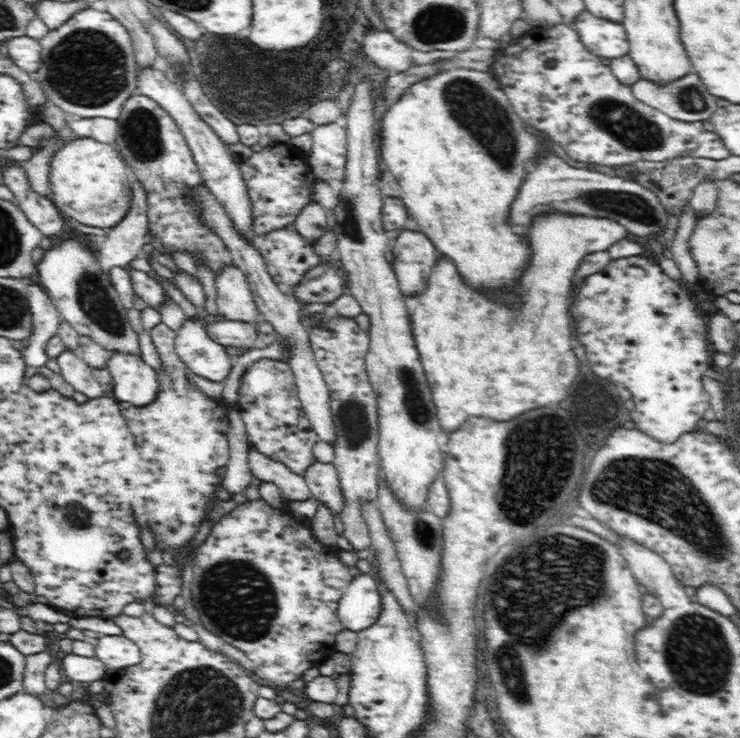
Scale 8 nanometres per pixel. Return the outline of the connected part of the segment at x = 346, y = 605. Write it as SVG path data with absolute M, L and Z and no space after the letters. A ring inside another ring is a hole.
M372 574L355 576L344 591L337 608L343 628L354 632L370 628L382 610L382 596Z

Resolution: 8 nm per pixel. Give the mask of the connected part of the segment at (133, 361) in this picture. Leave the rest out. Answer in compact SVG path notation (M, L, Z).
M113 352L107 362L107 369L113 378L110 389L118 402L148 406L160 392L157 372L146 365L140 356Z

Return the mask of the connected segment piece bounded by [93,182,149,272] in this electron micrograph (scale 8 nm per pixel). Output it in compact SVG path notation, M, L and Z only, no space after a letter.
M132 182L132 206L120 224L107 230L105 238L93 240L102 271L126 268L142 255L148 229L147 192L139 182Z

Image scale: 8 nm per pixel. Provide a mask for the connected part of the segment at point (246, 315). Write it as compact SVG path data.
M236 264L225 267L216 275L215 283L218 314L222 314L225 320L258 323L261 314L255 305L248 281Z

